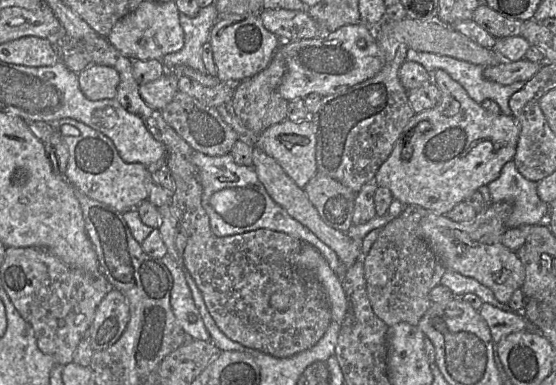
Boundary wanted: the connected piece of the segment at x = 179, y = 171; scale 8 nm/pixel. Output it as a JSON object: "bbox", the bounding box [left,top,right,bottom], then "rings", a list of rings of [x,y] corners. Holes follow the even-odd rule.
{"bbox":[59,26,332,358],"rings":[[[62,26],[59,31],[59,46],[62,46],[66,53],[81,52],[89,60],[89,65],[98,64],[114,68],[119,74],[115,99],[129,113],[141,118],[151,135],[164,146],[165,164],[175,183],[175,191],[170,203],[171,211],[178,224],[184,228],[187,237],[182,253],[184,268],[200,290],[205,305],[218,328],[230,340],[275,358],[288,358],[313,347],[323,337],[332,320],[328,297],[322,285],[311,271],[297,265],[297,255],[304,242],[286,233],[264,228],[225,237],[214,235],[209,217],[201,203],[203,189],[197,168],[191,160],[194,150],[165,122],[161,110],[151,108],[141,98],[139,84],[132,74],[132,60],[115,49],[106,37],[76,40],[68,37]],[[276,292],[284,292],[292,297],[293,303],[286,311],[279,311],[270,305],[270,297]]]}

